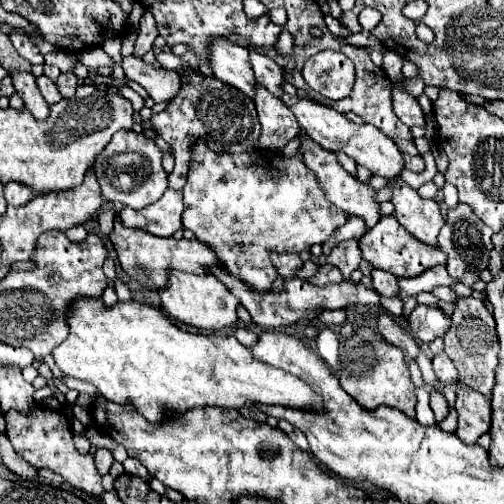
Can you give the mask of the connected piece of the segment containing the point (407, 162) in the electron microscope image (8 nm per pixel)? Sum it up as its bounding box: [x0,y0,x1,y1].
[402,154,424,172]

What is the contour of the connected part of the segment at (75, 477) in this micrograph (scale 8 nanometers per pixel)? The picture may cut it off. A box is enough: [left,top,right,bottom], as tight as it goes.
[6,404,106,498]

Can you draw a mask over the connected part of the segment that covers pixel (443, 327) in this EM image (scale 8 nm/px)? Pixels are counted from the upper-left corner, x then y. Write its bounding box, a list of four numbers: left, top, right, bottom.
[408,304,452,342]

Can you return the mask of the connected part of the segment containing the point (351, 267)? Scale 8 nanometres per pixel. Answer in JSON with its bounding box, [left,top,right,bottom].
[320,240,362,282]

